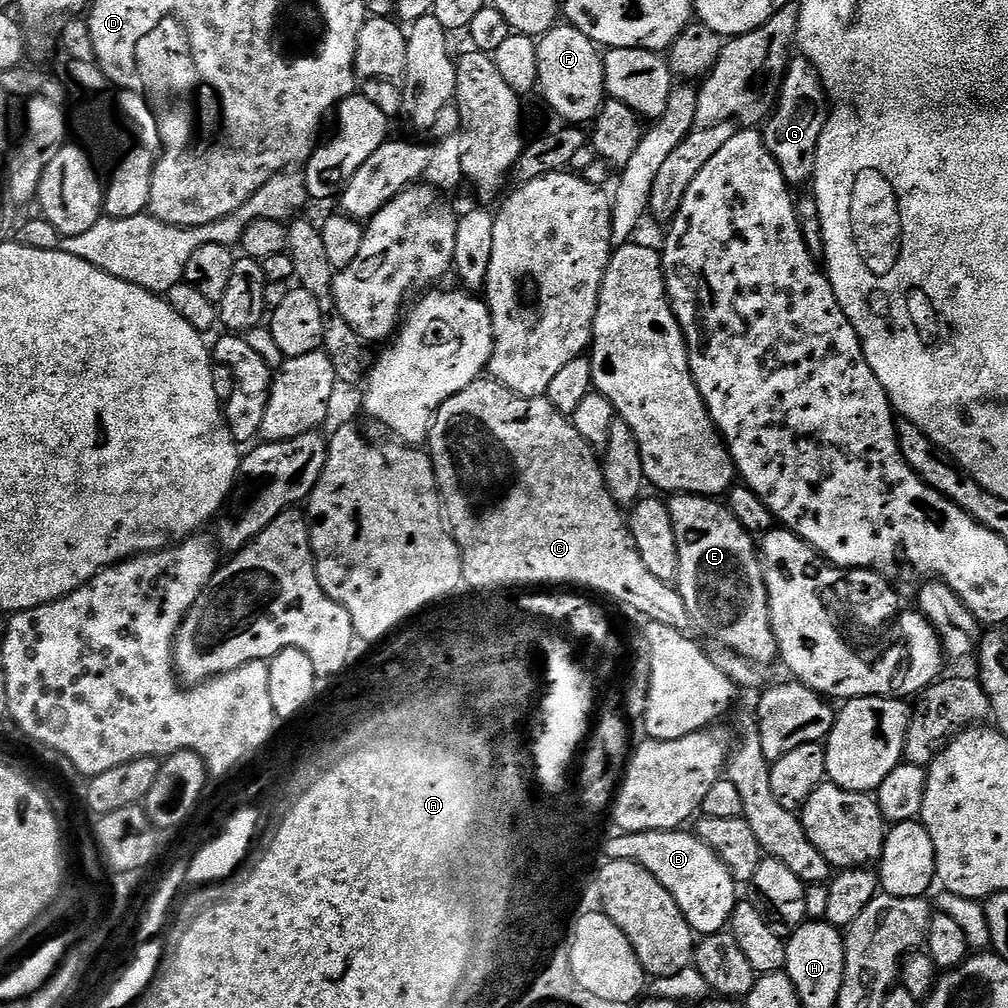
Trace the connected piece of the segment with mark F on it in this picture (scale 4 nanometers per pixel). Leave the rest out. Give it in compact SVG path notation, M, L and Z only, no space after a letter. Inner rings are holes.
M564 22L550 29L544 36L539 37L536 54L536 82L539 95L544 95L545 102L561 116L559 119L564 122L584 122L580 120L586 119L587 116L588 119L595 117L606 96L604 91L604 65L597 45L593 44L590 38L586 38L586 34L582 34L571 24Z

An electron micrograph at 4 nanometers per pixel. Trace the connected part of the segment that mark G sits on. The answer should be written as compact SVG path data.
M799 54L789 59L778 88L779 92L780 105L767 117L762 135L789 186L807 185L814 174L818 138L822 138L822 130L828 121L830 111L828 94L824 90L824 83L818 70L805 56Z

